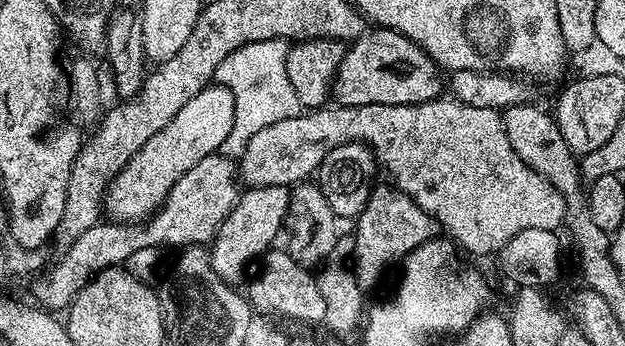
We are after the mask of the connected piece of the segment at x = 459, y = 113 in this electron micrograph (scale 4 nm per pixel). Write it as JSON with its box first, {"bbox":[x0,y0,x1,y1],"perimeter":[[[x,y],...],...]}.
{"bbox":[240,98,566,256],"perimeter":[[[453,98],[429,100],[423,104],[373,104],[372,106],[323,106],[272,122],[264,130],[252,134],[248,146],[240,157],[240,180],[251,188],[260,186],[293,186],[313,177],[320,162],[333,148],[357,140],[370,145],[375,161],[386,167],[388,175],[394,179],[393,187],[408,194],[439,225],[447,228],[449,239],[463,253],[471,252],[474,256],[490,256],[501,253],[502,248],[520,230],[558,230],[566,222],[566,203],[552,186],[536,170],[532,170],[512,150],[508,134],[502,125],[502,117],[493,108],[468,106]]]}

